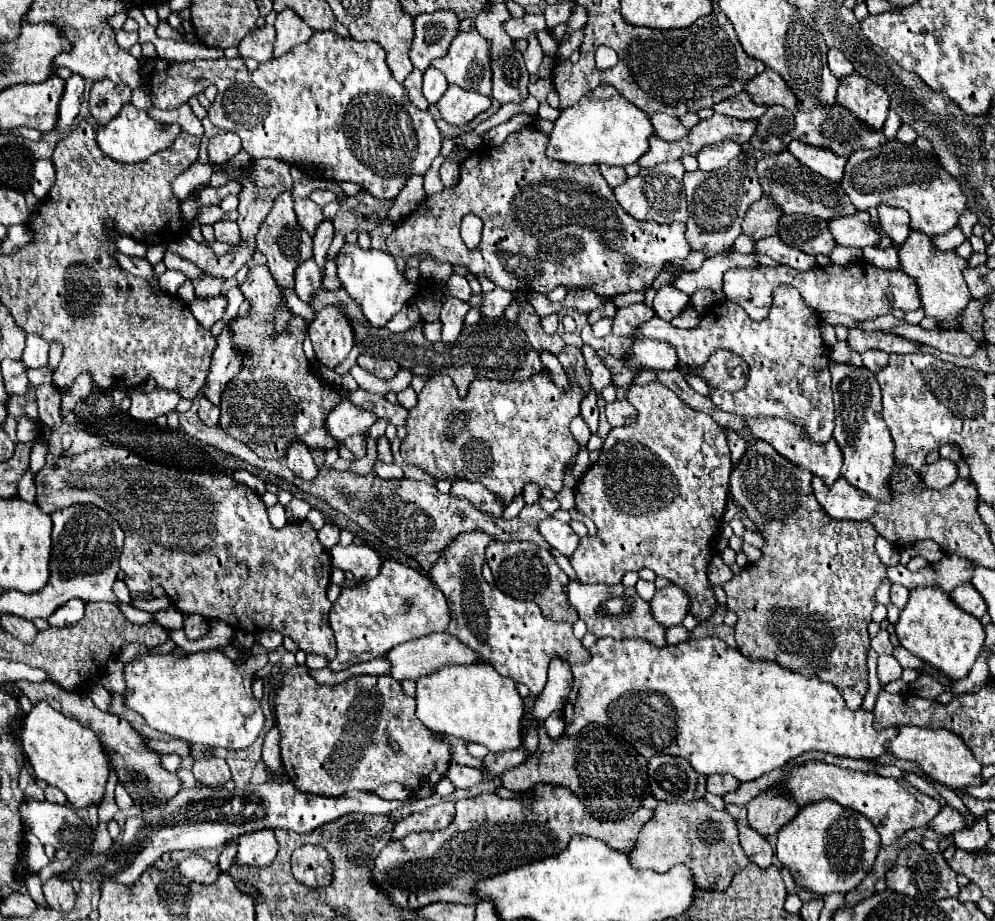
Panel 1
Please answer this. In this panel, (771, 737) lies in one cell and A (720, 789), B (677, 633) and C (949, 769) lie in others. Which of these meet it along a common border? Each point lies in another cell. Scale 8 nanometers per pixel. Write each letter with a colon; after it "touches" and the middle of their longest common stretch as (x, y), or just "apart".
A: touches (726, 773)
B: touches (679, 642)
C: touches (892, 739)

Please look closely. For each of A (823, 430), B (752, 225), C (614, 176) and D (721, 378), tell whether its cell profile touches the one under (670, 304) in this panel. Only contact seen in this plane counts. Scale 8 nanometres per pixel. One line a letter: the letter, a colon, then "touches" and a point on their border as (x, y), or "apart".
A: touches (662, 318)
B: apart
C: apart
D: apart

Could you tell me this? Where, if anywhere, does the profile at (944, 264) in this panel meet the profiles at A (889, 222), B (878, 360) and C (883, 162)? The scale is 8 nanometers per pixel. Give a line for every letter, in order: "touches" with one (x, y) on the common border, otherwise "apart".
A: touches (905, 240)
B: apart
C: touches (921, 232)

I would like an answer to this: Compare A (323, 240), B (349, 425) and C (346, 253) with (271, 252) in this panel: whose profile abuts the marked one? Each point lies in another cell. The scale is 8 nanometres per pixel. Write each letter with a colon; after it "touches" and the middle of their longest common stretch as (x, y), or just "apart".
A: touches (311, 248)
B: apart
C: apart

